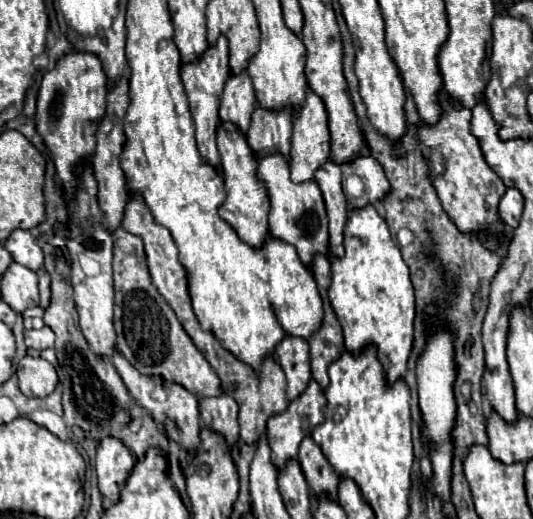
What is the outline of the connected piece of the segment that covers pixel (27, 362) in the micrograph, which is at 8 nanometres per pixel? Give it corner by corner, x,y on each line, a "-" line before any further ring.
24,356
18,364
16,374
24,396
48,396
58,384
56,368
40,356

